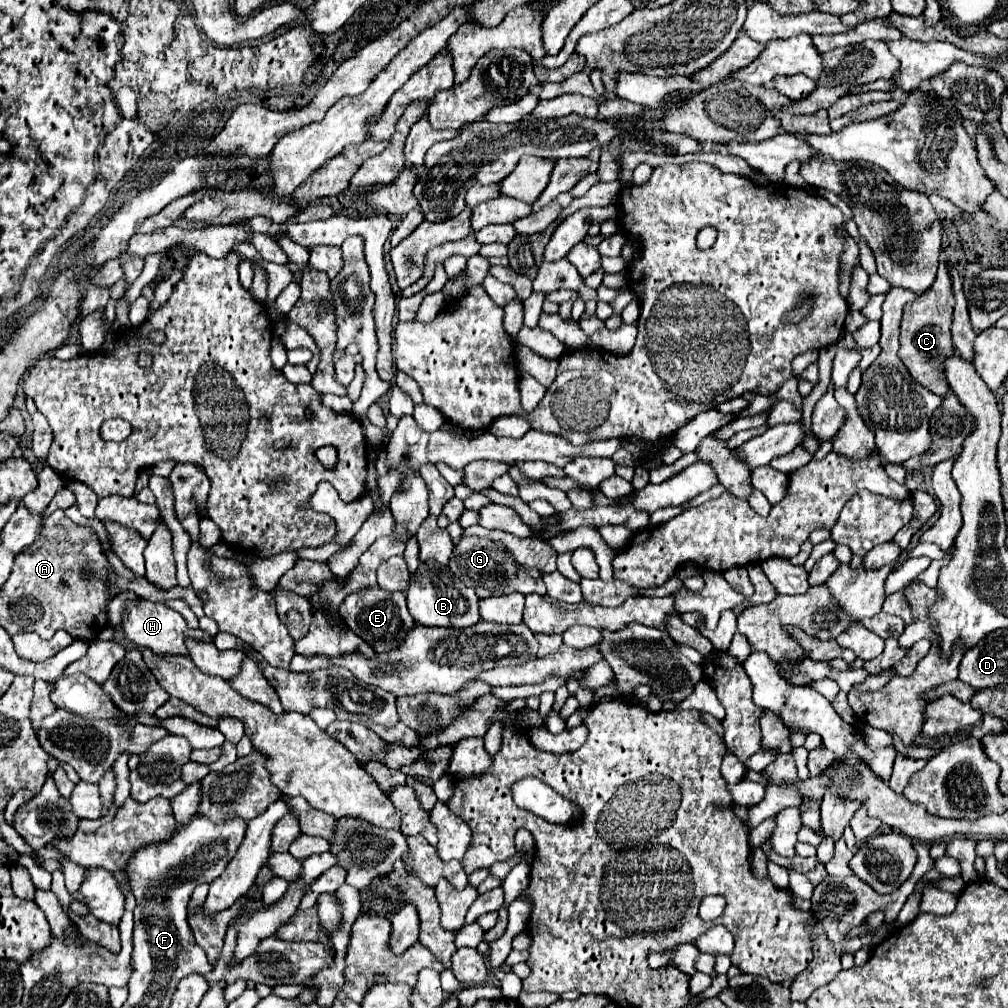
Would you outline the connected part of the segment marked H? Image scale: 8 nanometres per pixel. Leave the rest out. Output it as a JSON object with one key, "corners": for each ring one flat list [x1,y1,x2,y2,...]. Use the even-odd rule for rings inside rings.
{"corners":[[140,599,136,605,132,605,130,601,124,605,124,619,122,619,122,631,124,635,140,645,140,647,148,647,152,649,156,655,188,655,186,651,186,645,184,645,184,639,186,637,194,637,194,639,206,639,206,641,212,641,212,637,208,633,204,633,202,629,190,629,186,627,186,621,180,613,176,613,174,609,166,607,164,603,152,603,152,601,146,601,146,599]]}

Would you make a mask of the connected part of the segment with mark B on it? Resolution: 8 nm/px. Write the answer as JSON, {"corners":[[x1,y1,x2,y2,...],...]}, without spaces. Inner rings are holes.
{"corners":[[420,563,410,577,410,587,406,591,408,609,416,623,428,627,472,627,480,621,478,597,460,579,452,579,450,567,440,567,438,563]]}

